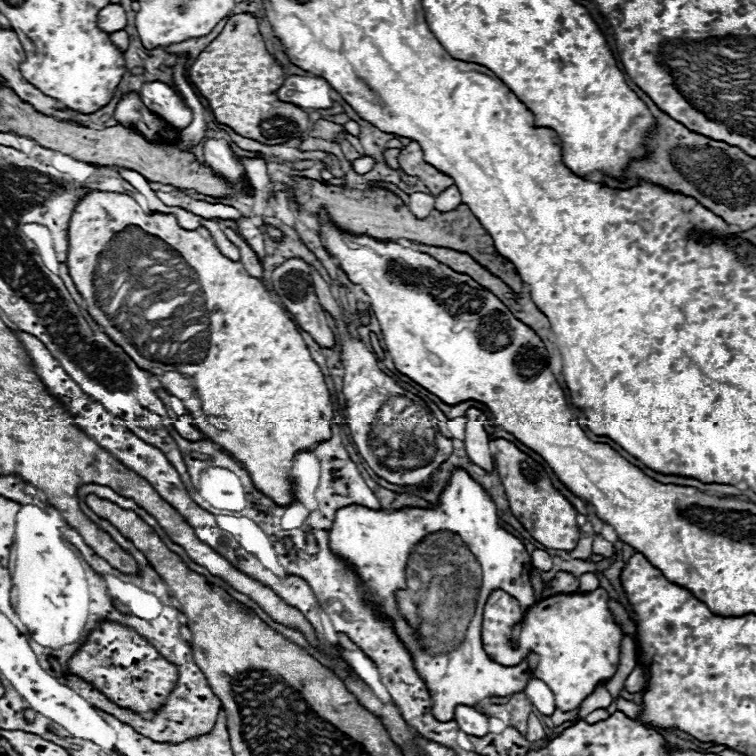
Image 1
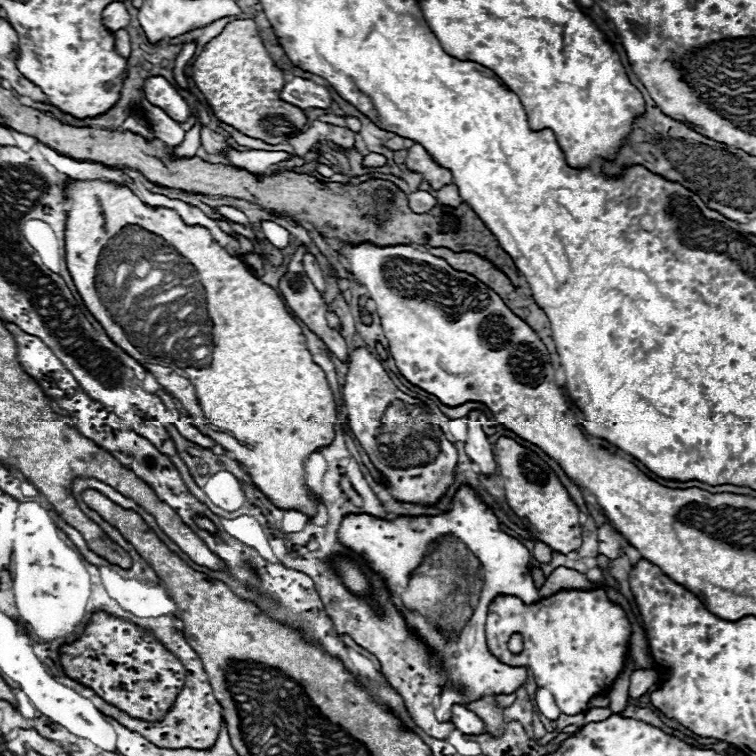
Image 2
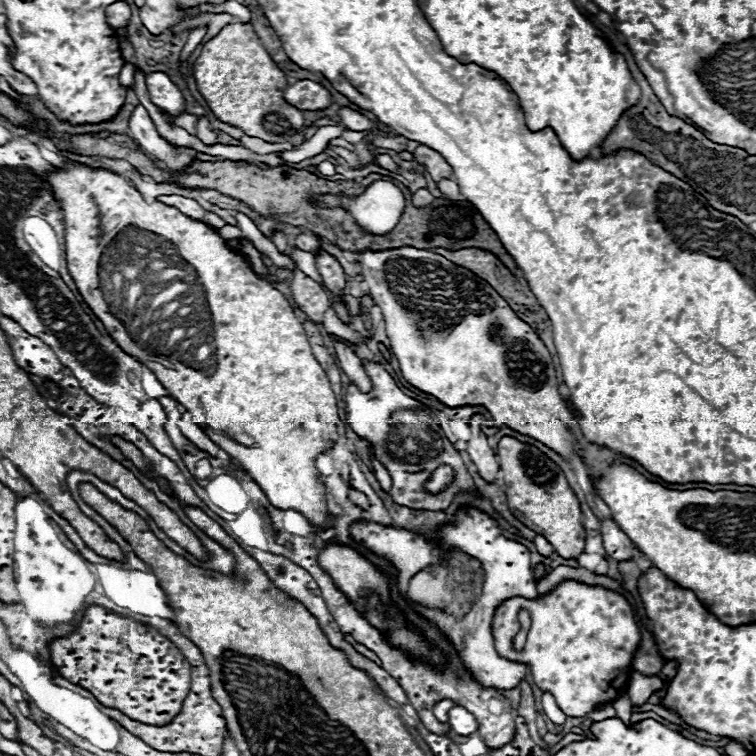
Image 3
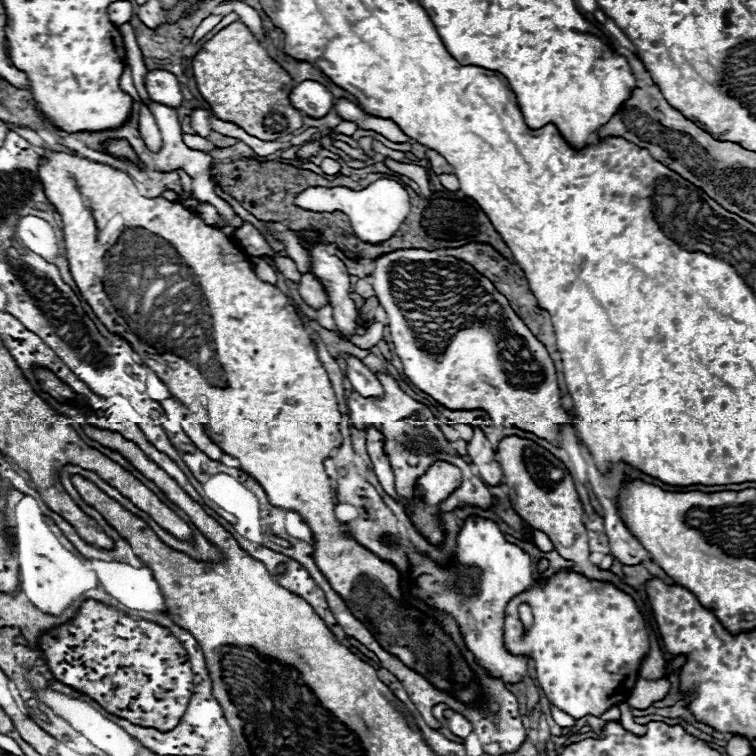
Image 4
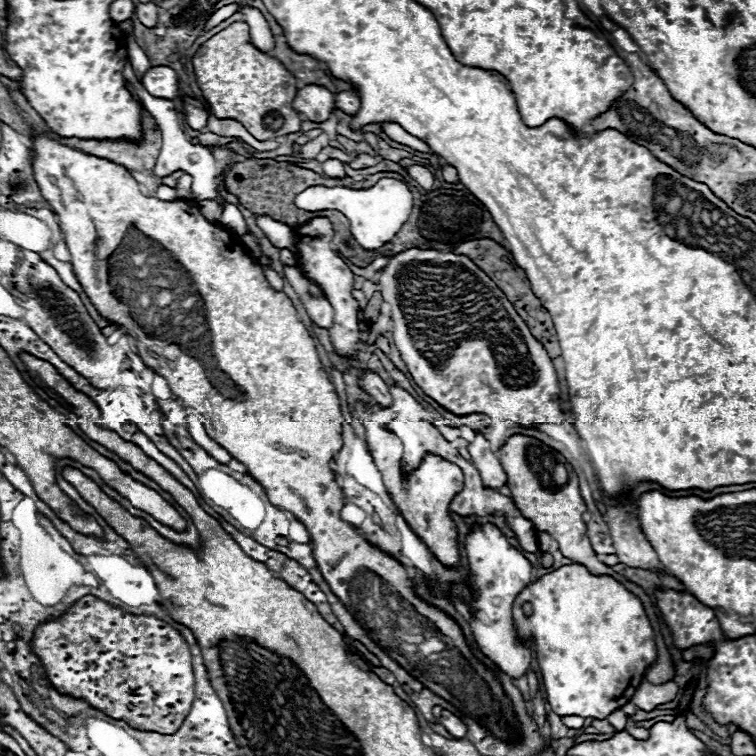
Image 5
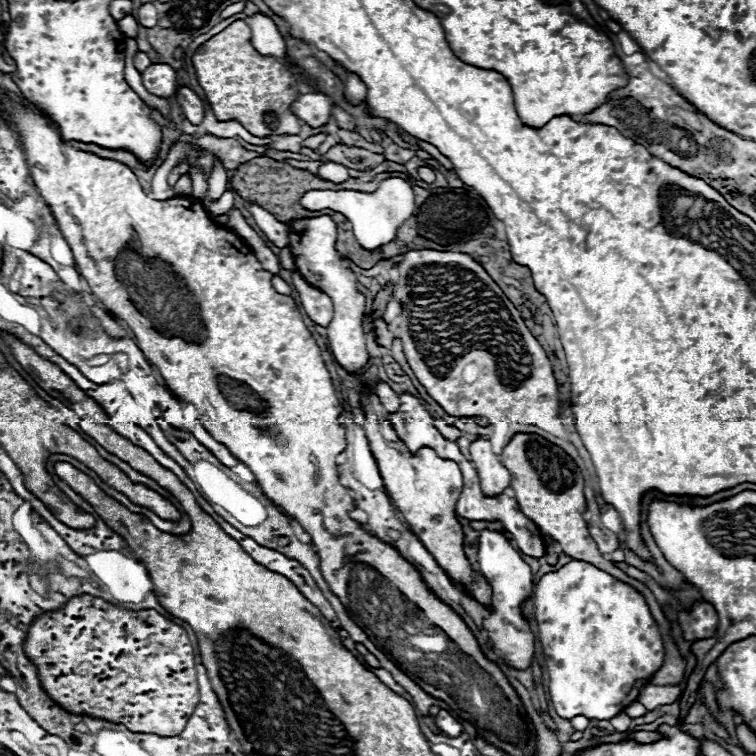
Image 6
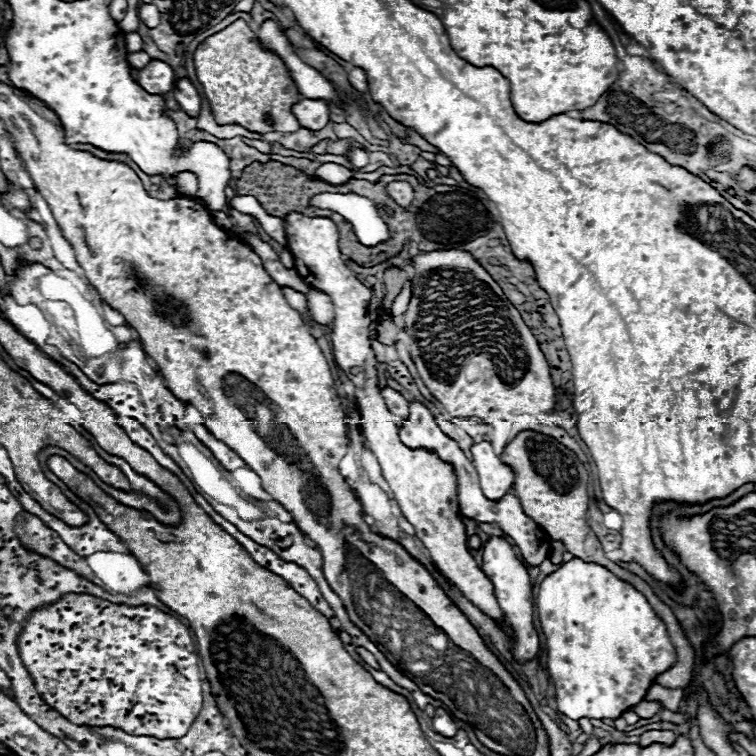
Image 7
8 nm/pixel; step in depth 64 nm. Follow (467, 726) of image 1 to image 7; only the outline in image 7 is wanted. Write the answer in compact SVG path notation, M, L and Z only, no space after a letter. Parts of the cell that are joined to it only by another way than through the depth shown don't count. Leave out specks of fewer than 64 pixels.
M436 708L436 714L432 718L432 730L450 738L450 736L454 736L458 732L458 726L456 726L456 722L452 720L452 716L446 710Z

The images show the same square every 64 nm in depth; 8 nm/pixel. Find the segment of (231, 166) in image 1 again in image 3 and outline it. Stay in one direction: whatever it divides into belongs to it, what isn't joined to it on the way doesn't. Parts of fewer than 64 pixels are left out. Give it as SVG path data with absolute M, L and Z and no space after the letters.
M198 116L198 120L196 120L196 136L198 136L204 144L216 144L216 134L212 132L206 116Z

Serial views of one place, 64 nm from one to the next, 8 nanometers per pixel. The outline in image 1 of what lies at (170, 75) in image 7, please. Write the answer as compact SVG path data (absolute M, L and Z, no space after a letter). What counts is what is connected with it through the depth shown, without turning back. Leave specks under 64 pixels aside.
M160 80L144 82L140 98L144 106L148 106L148 110L162 116L176 128L186 128L192 122L192 110L186 106L182 96Z

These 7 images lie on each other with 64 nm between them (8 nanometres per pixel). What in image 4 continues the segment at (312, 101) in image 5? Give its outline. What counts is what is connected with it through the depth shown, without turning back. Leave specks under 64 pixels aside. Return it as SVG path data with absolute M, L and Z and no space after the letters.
M306 80L306 82L300 82L292 90L290 102L296 110L306 112L306 116L322 118L334 106L334 96L326 86L314 82L314 80Z

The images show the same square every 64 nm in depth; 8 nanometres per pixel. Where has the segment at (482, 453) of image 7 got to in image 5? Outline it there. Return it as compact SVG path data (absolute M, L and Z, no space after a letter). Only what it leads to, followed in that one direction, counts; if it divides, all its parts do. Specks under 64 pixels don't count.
M476 434L476 440L470 442L468 450L472 456L472 464L476 466L480 478L482 478L482 484L486 488L500 490L502 486L506 486L508 476L498 460L498 456L490 450L490 442L482 434Z

